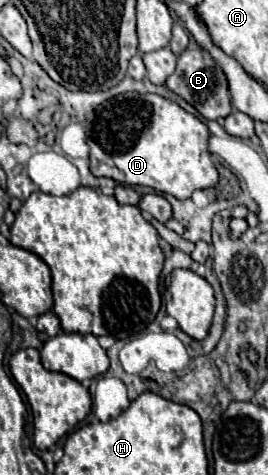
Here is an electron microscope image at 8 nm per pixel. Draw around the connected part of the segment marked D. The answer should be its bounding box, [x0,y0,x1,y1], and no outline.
[88,92,218,200]

